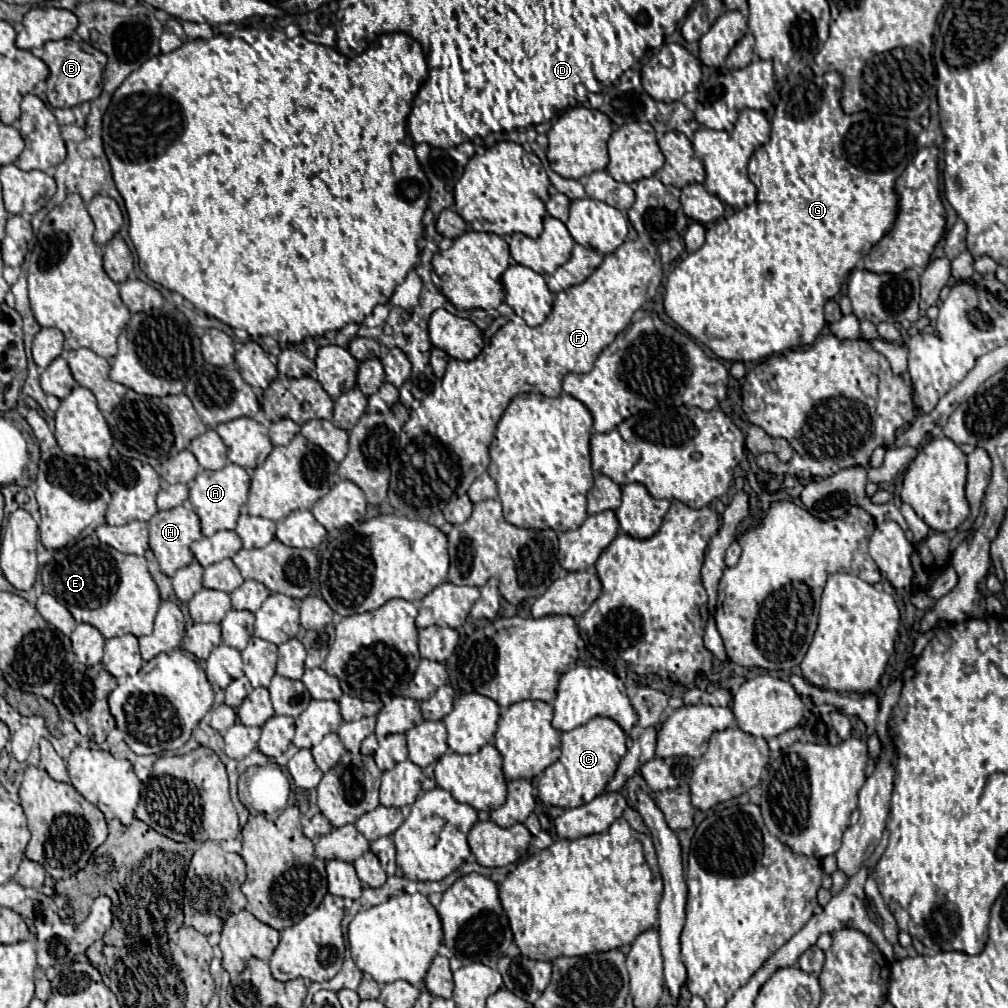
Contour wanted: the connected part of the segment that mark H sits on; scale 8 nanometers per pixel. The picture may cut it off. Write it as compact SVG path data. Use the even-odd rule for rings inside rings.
M189 504L157 512L149 520L149 546L167 576L193 562L189 546L201 536L199 518Z

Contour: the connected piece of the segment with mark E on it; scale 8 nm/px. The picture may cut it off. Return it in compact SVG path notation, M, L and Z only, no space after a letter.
M89 536L73 546L55 550L53 558L53 564L47 564L41 572L45 592L53 594L53 598L57 598L77 622L95 626L105 638L123 634L139 638L153 632L153 620L161 596L143 556L123 554L109 544L99 542L97 536Z

